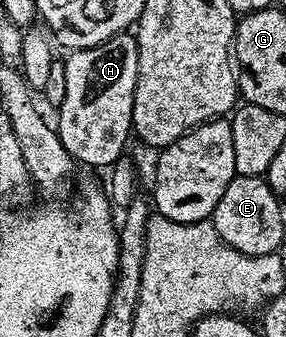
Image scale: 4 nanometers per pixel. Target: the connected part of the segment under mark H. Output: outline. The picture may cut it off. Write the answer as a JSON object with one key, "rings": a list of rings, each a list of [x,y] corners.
{"rings":[[[130,34],[116,35],[100,45],[71,51],[65,57],[65,62],[68,90],[64,94],[64,102],[57,109],[58,120],[56,119],[60,142],[64,142],[64,150],[68,150],[70,157],[79,165],[109,169],[115,162],[123,159],[125,152],[122,151],[125,150],[126,143],[132,140],[132,102],[138,73],[138,41]]]}

